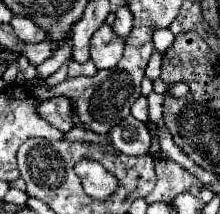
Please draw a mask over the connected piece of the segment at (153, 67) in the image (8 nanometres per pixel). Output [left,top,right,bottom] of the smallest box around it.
[147,51,161,79]

